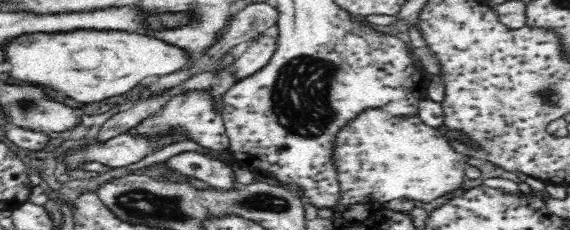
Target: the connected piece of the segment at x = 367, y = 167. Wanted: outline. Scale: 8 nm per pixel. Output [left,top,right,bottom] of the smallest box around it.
[332,108,468,209]

